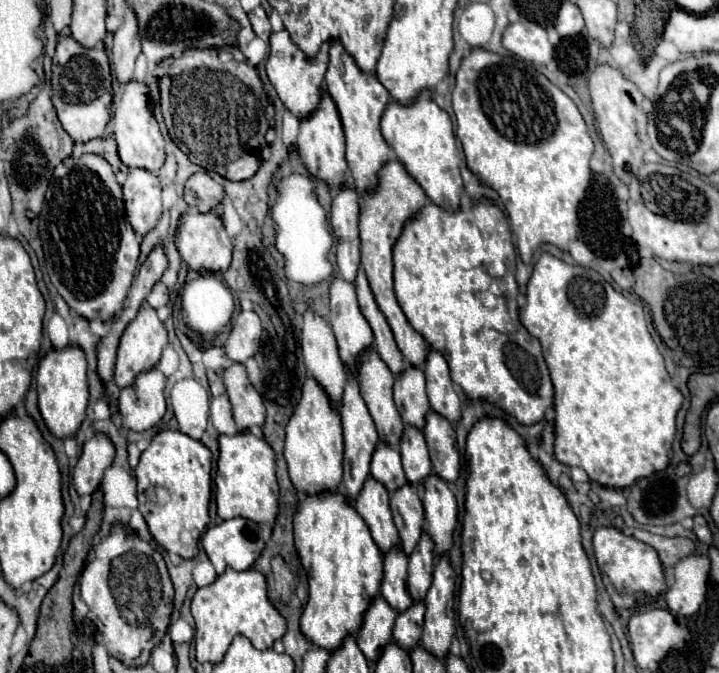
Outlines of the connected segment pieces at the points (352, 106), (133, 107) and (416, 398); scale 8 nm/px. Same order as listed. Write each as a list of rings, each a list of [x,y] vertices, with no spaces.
[[[338,39],[332,41],[332,47],[330,47],[326,89],[328,89],[330,97],[334,99],[340,119],[342,119],[342,127],[344,127],[344,135],[346,135],[346,161],[348,161],[348,167],[350,167],[350,173],[354,179],[354,187],[358,189],[358,193],[368,191],[376,185],[378,169],[388,159],[392,159],[392,151],[380,133],[380,117],[382,117],[386,103],[392,97],[390,97],[388,89],[378,81],[376,73],[364,73],[356,65],[354,57],[348,55],[348,51],[344,51],[344,45]]]
[[[130,81],[122,87],[122,95],[120,101],[115,101],[114,117],[112,117],[112,125],[114,125],[114,137],[118,143],[118,155],[122,159],[122,163],[126,167],[144,167],[146,171],[156,173],[162,165],[164,165],[164,139],[162,133],[158,129],[158,123],[148,107],[148,87],[144,83],[136,83]]]
[[[408,365],[394,379],[394,401],[402,415],[402,421],[418,429],[424,427],[424,415],[430,409],[424,385],[426,385],[424,371],[414,365]]]

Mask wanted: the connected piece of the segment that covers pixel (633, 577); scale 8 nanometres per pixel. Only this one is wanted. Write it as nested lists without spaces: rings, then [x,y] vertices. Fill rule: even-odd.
[[[598,527],[592,543],[605,589],[616,608],[635,609],[641,595],[646,599],[656,599],[666,591],[662,563],[650,545],[624,535],[616,527]]]

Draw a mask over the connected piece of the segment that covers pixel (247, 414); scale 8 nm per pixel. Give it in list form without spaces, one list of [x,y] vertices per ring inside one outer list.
[[[232,363],[224,371],[224,385],[232,405],[238,431],[250,431],[264,425],[264,405],[258,391],[248,381],[246,369],[240,363]]]

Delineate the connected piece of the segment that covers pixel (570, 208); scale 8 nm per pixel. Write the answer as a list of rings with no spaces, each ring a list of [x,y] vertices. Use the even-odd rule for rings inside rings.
[[[478,47],[464,57],[456,73],[452,107],[458,119],[456,137],[462,141],[468,167],[498,191],[508,211],[510,229],[522,261],[530,263],[534,251],[544,243],[568,251],[568,245],[578,237],[578,207],[590,183],[588,163],[594,151],[594,143],[586,133],[586,123],[574,101],[552,85],[532,63]]]

